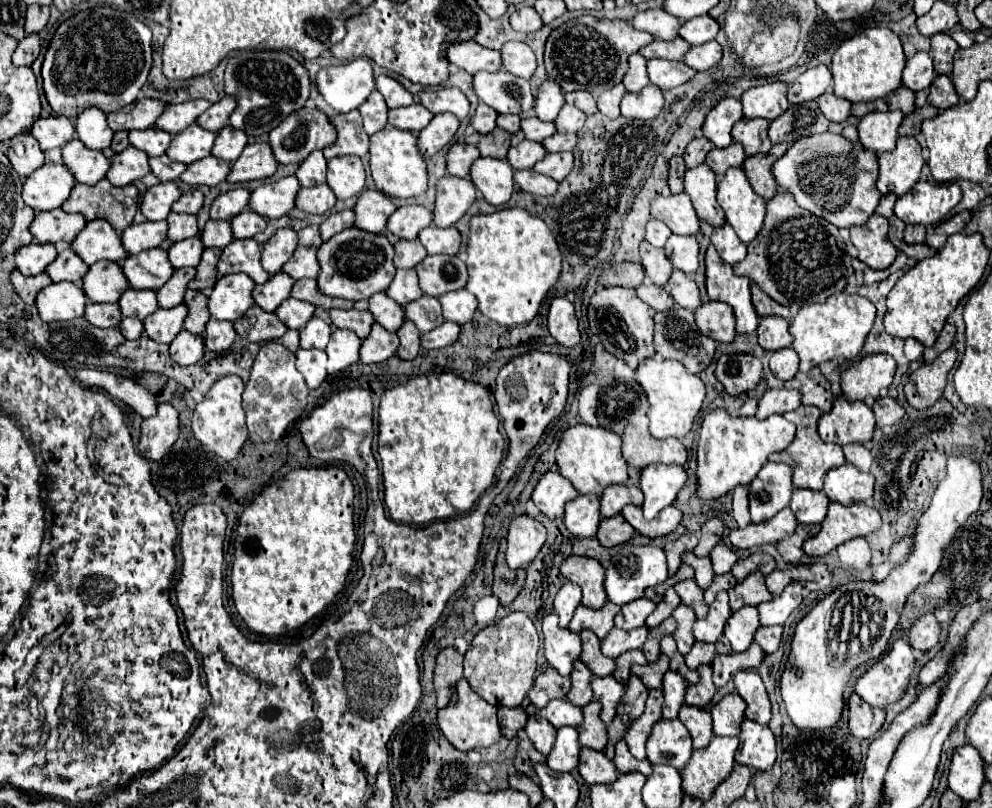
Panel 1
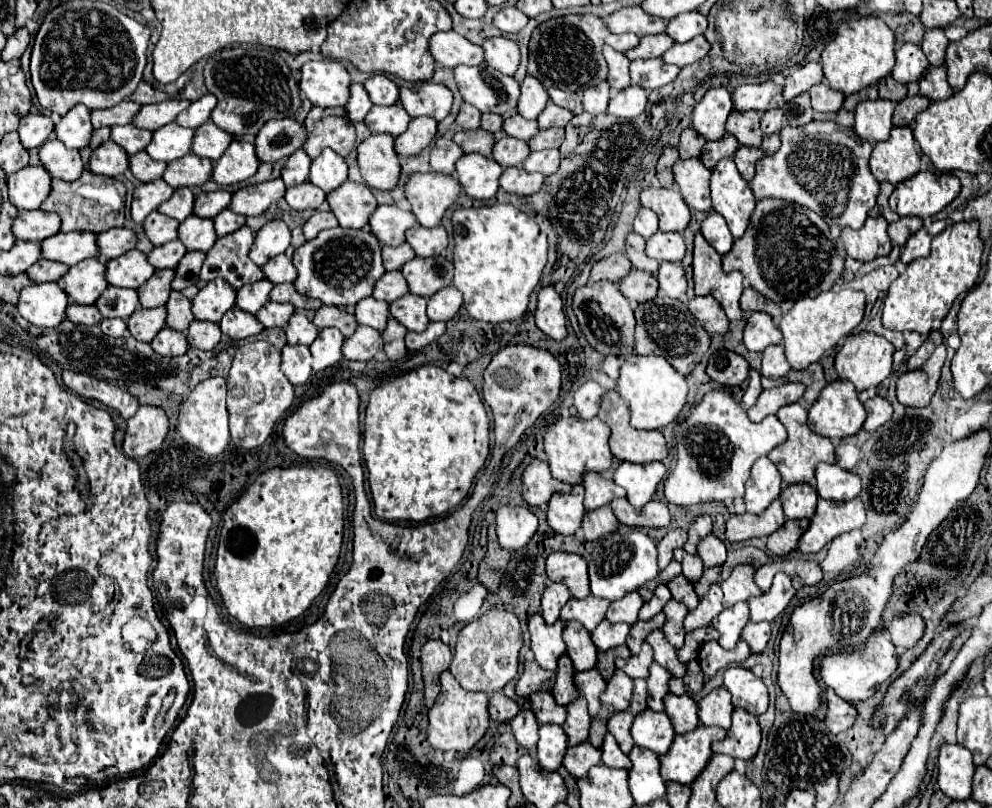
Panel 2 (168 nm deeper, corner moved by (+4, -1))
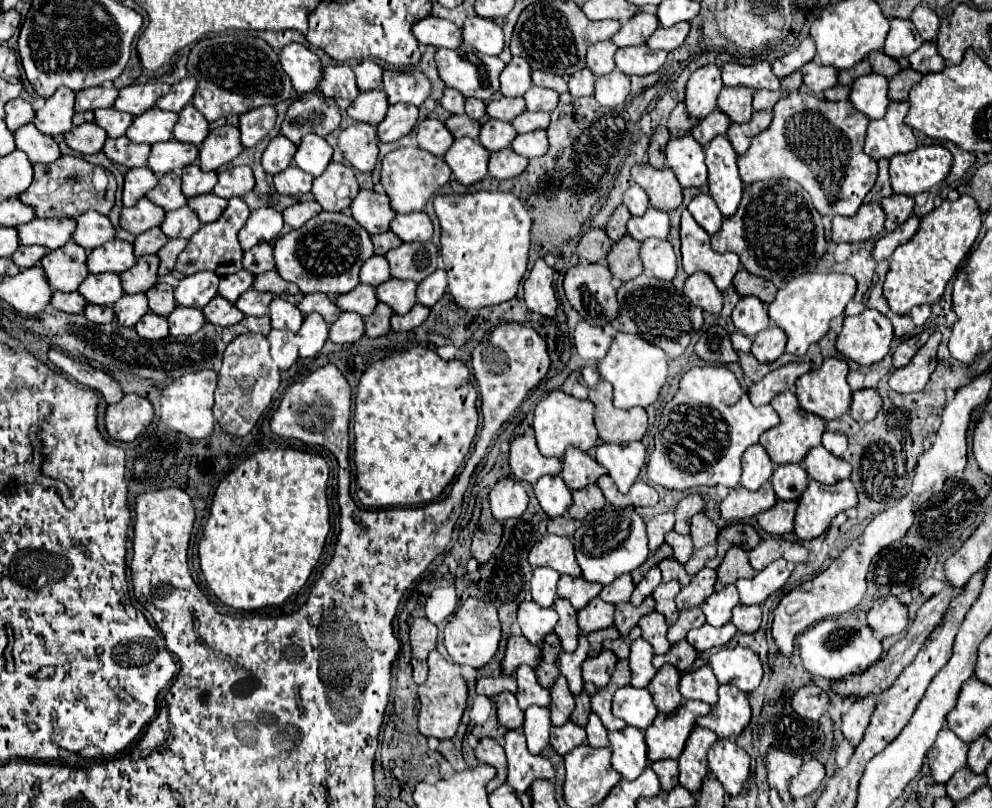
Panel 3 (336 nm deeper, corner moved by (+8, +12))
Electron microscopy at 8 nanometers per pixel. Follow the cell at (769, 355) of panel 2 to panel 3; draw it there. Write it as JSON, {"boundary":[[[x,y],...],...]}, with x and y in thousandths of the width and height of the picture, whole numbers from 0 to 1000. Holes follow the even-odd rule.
{"boundary":[[[774,403],[772,408],[764,411],[758,426],[758,438],[764,448],[780,448],[784,441],[790,438],[792,431],[792,416],[782,403]]]}

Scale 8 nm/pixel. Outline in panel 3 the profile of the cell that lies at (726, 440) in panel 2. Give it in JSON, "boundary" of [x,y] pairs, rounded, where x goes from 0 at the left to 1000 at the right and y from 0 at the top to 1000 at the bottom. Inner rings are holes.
{"boundary":[[[706,453],[696,455],[688,470],[681,490],[669,502],[659,532],[659,559],[653,569],[653,592],[659,599],[677,606],[694,606],[702,601],[732,601],[742,604],[746,599],[746,567],[750,557],[764,547],[766,537],[784,527],[786,515],[774,502],[758,502],[754,488],[744,475],[742,465],[730,453]]]}

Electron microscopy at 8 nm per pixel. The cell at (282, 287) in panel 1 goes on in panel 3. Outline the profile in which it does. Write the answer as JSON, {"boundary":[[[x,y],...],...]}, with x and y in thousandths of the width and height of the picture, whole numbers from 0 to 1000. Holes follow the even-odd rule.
{"boundary":[[[242,334],[238,339],[232,342],[224,342],[222,344],[222,356],[220,364],[230,369],[232,374],[238,374],[242,364],[246,364],[248,359],[252,359],[256,351],[256,339],[250,334]]]}

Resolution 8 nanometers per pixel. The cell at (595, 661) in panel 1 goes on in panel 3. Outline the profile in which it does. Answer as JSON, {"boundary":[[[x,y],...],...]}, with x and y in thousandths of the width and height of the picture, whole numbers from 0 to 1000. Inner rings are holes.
{"boundary":[[[563,740],[558,745],[558,755],[563,757],[565,767],[558,777],[558,782],[563,785],[565,795],[567,795],[567,802],[569,807],[579,807],[583,802],[583,787],[587,785],[585,782],[585,775],[583,775],[583,757],[577,752],[577,748],[569,740]]]}

